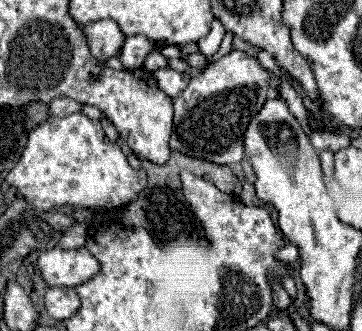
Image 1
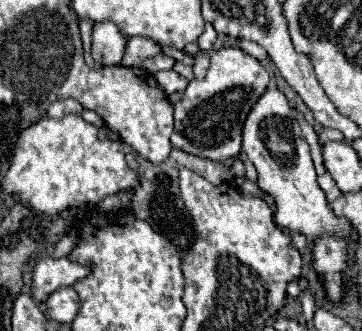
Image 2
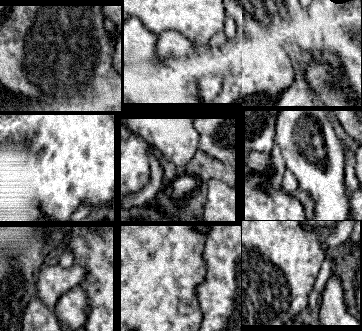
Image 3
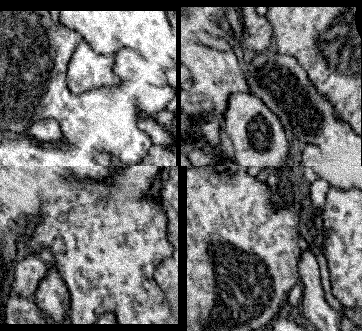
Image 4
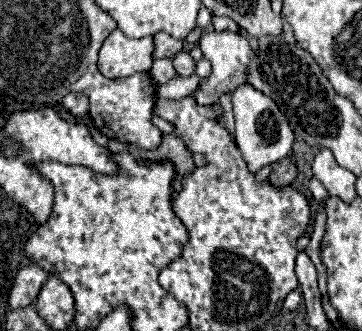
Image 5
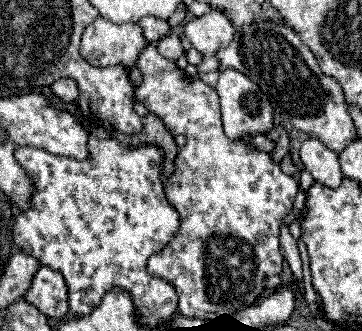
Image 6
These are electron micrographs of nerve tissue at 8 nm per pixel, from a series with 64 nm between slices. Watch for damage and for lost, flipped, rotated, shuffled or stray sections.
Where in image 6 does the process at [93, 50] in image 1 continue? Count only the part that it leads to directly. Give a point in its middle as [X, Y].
[104, 44]

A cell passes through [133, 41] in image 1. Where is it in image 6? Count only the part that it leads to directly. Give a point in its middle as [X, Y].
[155, 30]

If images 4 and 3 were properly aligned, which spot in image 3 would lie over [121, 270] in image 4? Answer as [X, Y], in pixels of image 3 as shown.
[154, 280]

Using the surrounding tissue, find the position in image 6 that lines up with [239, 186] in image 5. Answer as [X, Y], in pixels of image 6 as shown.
[228, 166]

